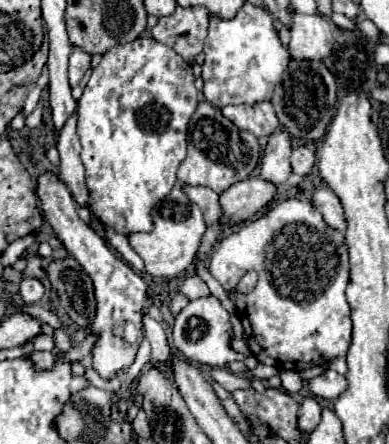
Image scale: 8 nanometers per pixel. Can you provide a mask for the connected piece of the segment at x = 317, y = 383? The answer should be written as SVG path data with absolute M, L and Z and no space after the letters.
M324 370L320 376L316 376L308 382L308 388L318 398L336 400L340 394L346 392L348 380L346 380L346 376L334 372L334 370Z

